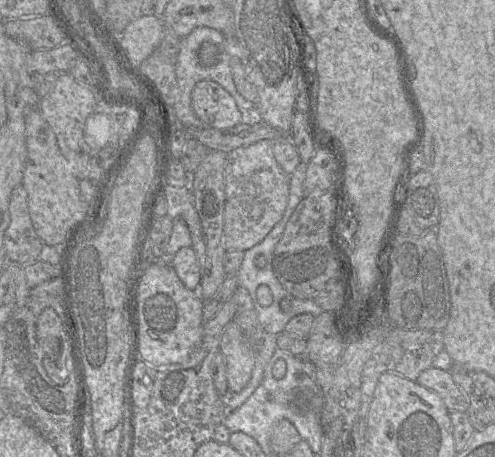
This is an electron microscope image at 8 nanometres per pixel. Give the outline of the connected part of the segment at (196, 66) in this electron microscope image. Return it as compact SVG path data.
M198 27L188 36L181 38L175 73L176 82L173 87L171 109L175 118L182 124L188 122L188 116L190 116L192 90L202 80L217 82L233 96L241 113L243 124L257 124L263 121L260 104L254 104L244 98L235 86L230 66L230 56L226 49L226 37L220 31L210 27Z

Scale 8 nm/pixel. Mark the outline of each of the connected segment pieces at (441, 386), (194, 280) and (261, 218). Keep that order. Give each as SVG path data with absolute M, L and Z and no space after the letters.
M431 366L420 373L416 382L435 392L449 412L467 412L469 407L468 397L453 380L449 371Z
M192 247L182 248L174 255L164 255L161 259L166 259L167 262L172 264L183 284L200 295L202 268Z
M261 140L228 153L222 235L226 250L245 252L253 248L284 215L289 199L290 175L277 163L272 146L273 140Z

